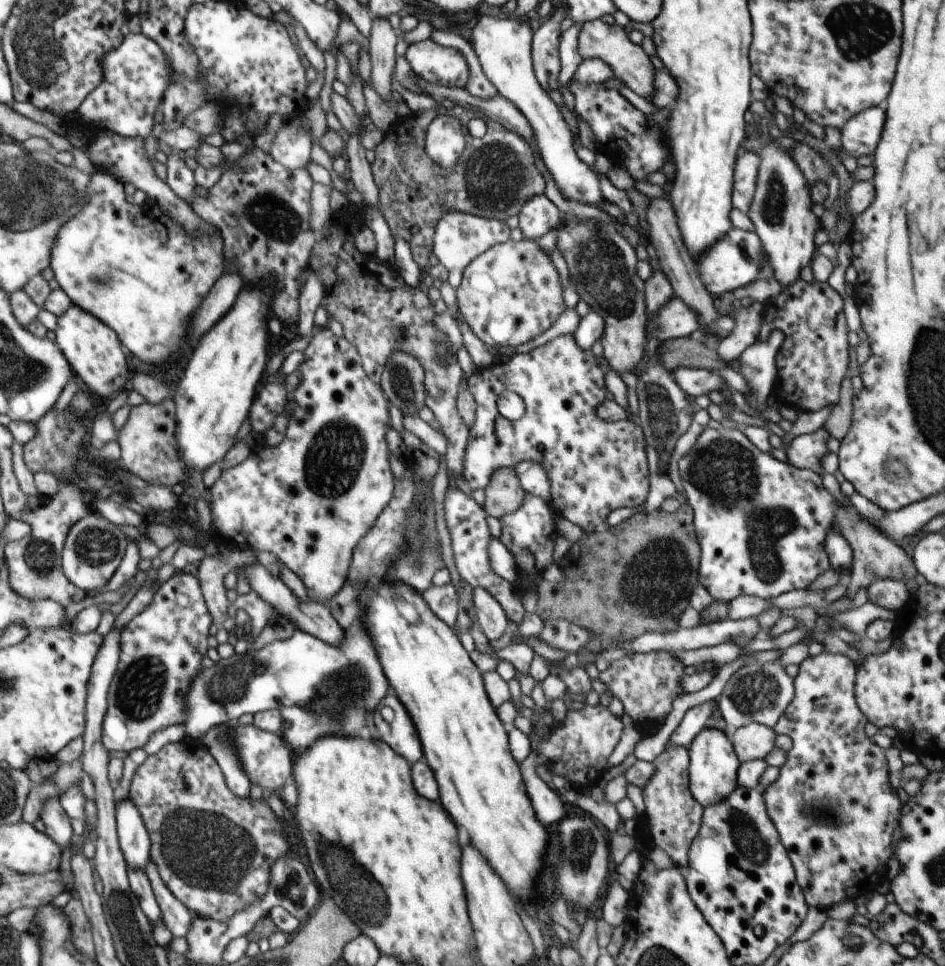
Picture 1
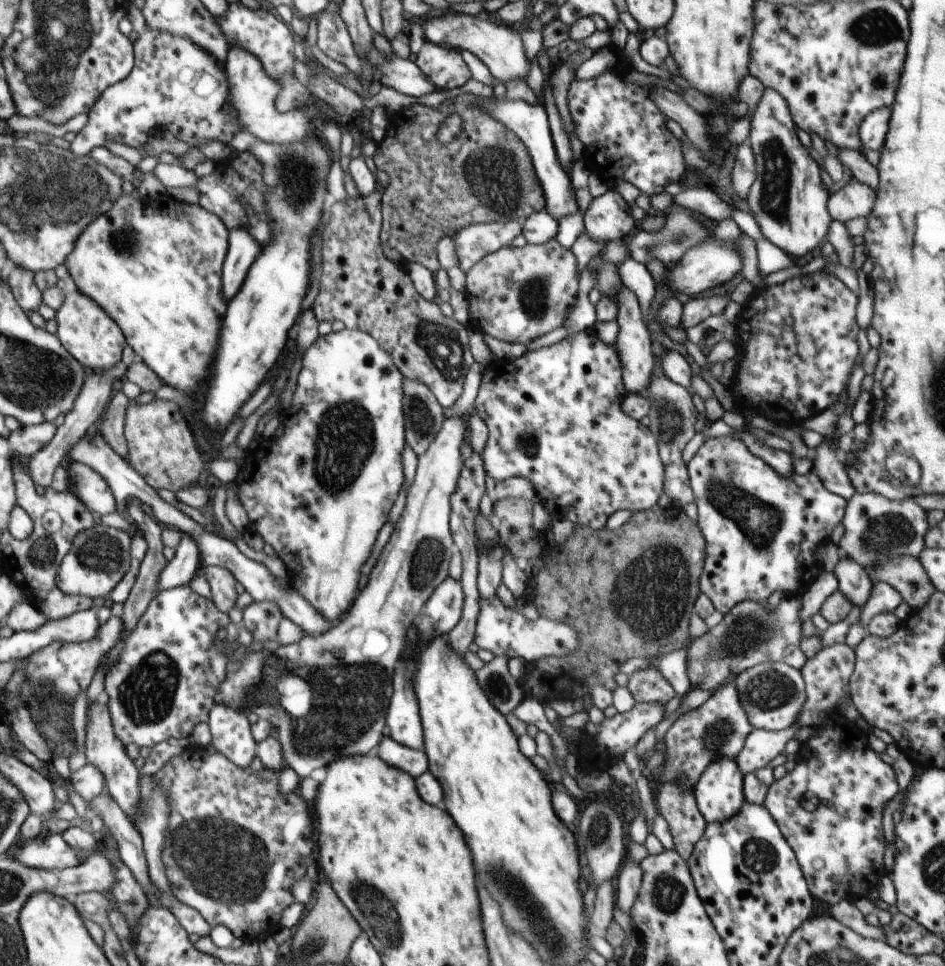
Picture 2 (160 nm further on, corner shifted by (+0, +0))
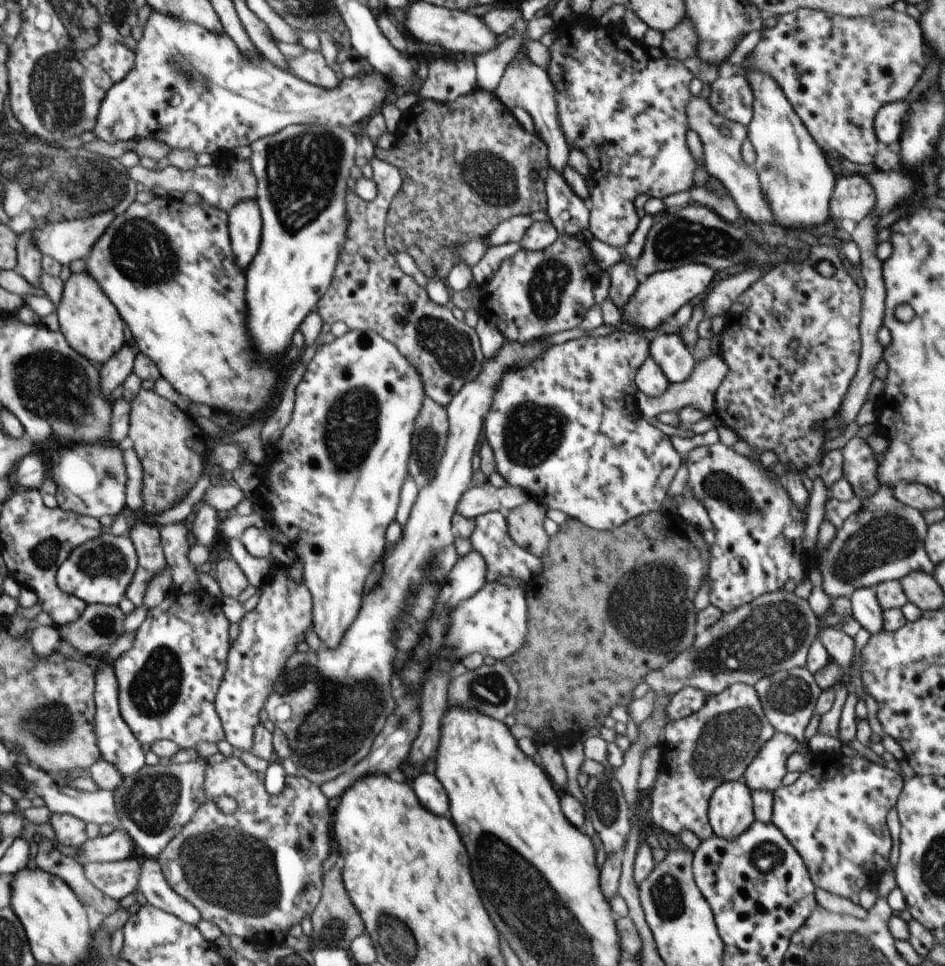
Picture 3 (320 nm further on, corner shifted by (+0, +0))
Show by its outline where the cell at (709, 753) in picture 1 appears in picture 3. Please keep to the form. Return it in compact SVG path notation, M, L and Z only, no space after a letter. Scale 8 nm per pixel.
M744 780L721 784L709 800L707 813L714 836L727 841L738 838L755 821L751 790Z

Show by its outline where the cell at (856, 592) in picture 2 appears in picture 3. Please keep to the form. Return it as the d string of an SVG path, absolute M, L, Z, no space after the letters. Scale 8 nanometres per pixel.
M863 588L853 592L850 597L852 601L852 615L862 628L872 635L877 635L883 630L883 610L879 605L875 589Z

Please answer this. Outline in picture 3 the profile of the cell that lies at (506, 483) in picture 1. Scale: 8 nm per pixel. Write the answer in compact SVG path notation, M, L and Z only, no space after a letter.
M530 501L512 511L506 518L509 535L517 545L541 558L550 546L549 536L543 528L543 518L546 518L548 507Z

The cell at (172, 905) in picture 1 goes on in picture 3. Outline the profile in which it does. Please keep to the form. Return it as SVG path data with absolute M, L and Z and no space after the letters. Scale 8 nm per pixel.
M199 756L187 763L144 766L138 774L125 776L121 785L112 791L121 828L133 838L141 859L156 859L170 840L190 822L198 807L206 802L208 763L208 758Z

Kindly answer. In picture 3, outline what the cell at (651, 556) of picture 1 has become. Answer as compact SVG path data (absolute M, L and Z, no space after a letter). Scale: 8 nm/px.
M659 511L640 516L638 520L626 521L622 526L611 531L599 531L586 526L579 520L569 517L559 526L557 534L549 538L550 546L541 556L543 571L534 575L526 582L527 600L527 637L522 648L514 654L507 656L502 661L519 684L519 696L513 716L515 722L526 725L536 732L536 744L554 742L554 736L561 732L568 732L570 740L582 741L583 733L589 728L600 728L605 718L611 714L611 708L616 705L627 707L633 700L633 690L638 684L644 682L645 676L652 670L664 668L672 659L681 652L688 650L696 638L694 626L697 623L697 610L694 608L694 596L698 592L704 576L709 574L709 560L711 546L702 537L700 528L685 521L678 513L660 514Z

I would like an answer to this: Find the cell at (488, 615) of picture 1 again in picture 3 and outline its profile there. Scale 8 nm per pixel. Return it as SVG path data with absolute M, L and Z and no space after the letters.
M498 511L478 515L475 518L475 529L469 539L472 548L476 549L486 561L488 583L496 581L500 575L512 576L512 578L518 579L518 581L524 580L526 583L534 575L539 575L543 571L542 559L514 542L514 539L509 535L506 518Z

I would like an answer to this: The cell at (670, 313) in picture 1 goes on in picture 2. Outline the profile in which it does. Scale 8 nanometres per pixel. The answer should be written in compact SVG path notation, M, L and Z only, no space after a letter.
M706 296L706 298L687 298L683 303L682 322L684 330L700 324L706 318L714 315L723 315L728 306L730 296Z

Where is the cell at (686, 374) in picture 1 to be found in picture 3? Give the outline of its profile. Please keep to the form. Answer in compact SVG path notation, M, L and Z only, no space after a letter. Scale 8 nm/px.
M658 330L650 341L649 356L656 361L670 383L681 383L690 378L695 367L694 357L678 333Z

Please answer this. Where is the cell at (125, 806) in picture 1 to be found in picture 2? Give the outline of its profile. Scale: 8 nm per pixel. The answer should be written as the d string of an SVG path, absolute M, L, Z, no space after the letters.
M96 701L87 710L86 740L84 740L84 754L88 762L92 763L105 778L106 790L111 797L119 804L119 807L129 816L133 817L136 805L140 800L141 775L134 765L132 759L126 753L126 745L116 736L114 721L111 719L111 711L106 702Z

